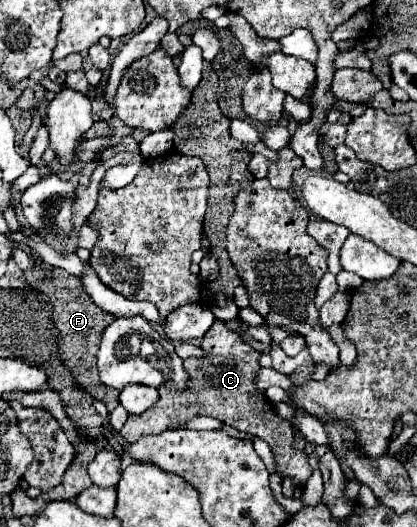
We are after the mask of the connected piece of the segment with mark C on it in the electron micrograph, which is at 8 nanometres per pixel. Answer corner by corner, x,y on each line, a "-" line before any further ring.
216,320
208,330
208,348
202,358
186,358
184,370
188,374
188,388
176,390
168,386
158,388
158,402
142,412
140,416
128,416
126,424
120,430
120,436
128,442
136,442
144,434
164,432
174,422
186,422
196,414
212,416
224,424
230,424
242,432
252,432
254,436
266,440
276,454
278,474
290,476
296,480
296,486
306,484
312,474
306,450
294,446
292,426
276,414
274,404
266,398
262,390
256,388
256,374
262,368
260,356
262,352
248,346
236,332
230,332
224,322

